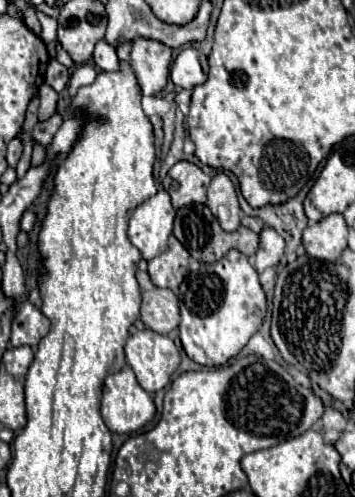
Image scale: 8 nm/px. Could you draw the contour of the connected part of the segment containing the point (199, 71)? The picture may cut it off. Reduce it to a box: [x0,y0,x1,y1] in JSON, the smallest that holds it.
[171,47,207,89]

